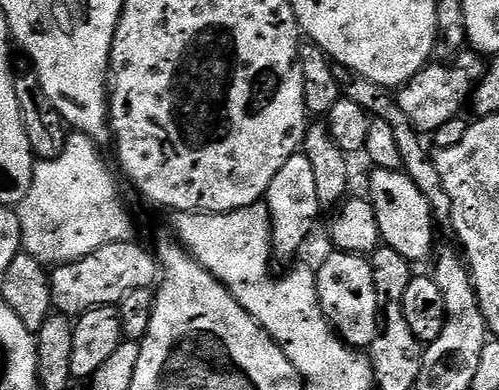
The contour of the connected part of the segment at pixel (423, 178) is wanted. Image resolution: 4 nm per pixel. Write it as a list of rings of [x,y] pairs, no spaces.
[[[336,62],[332,66],[332,70],[344,99],[358,103],[371,116],[385,121],[391,126],[391,130],[394,131],[395,142],[398,143],[399,154],[403,157],[403,170],[415,182],[415,186],[419,186],[420,193],[427,198],[427,202],[432,208],[434,223],[440,229],[441,227],[445,229],[446,232],[452,231],[453,207],[451,206],[451,198],[448,197],[446,187],[443,186],[443,180],[439,175],[438,167],[434,164],[432,153],[430,151],[429,153],[427,152],[423,146],[422,140],[424,139],[422,135],[411,126],[411,122],[404,116],[403,110],[400,110],[392,93],[388,89],[379,86],[378,83],[373,83],[369,79],[357,75],[357,73],[350,73],[348,68]]]

